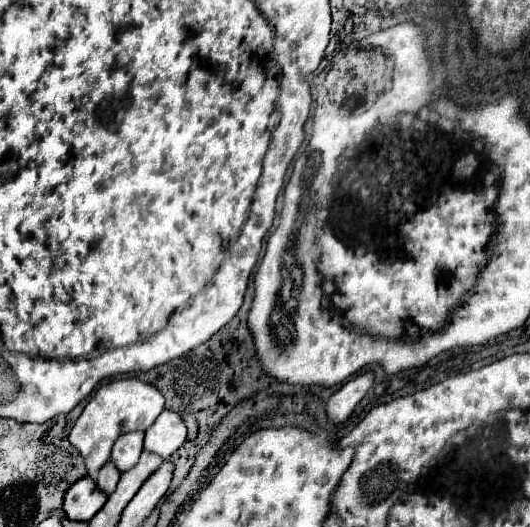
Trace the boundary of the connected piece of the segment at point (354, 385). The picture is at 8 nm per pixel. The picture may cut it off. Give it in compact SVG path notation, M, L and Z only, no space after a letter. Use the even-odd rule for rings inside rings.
M361 374L349 382L345 382L325 404L325 414L331 424L341 424L345 422L359 400L365 396L365 392L373 384L373 374Z

